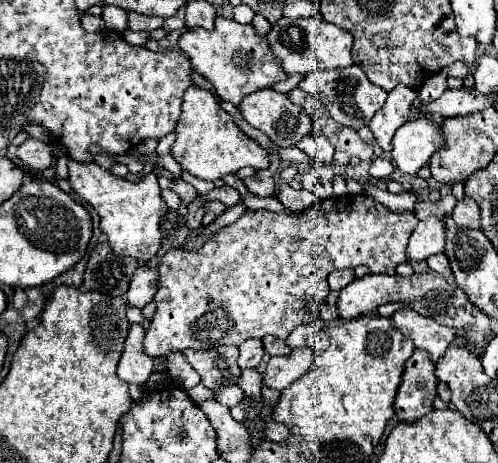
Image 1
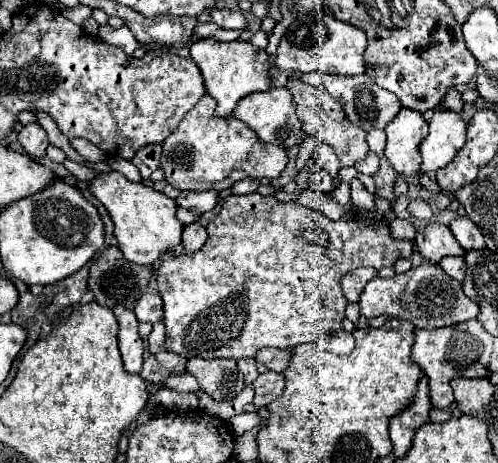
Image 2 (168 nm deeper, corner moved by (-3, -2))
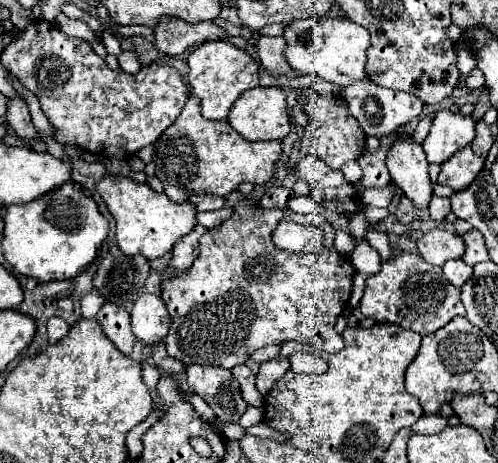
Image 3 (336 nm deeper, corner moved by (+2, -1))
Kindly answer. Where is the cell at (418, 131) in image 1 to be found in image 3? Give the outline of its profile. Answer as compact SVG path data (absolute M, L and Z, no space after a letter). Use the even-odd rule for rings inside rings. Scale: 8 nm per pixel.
M448 109L438 111L434 115L434 125L422 143L428 163L444 163L456 151L466 147L476 135L474 125L476 121L472 117L464 117Z

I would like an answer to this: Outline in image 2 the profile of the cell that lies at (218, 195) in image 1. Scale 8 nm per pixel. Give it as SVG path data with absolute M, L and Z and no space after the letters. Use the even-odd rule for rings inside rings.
M259 192L225 198L219 214L207 224L207 234L209 238L199 252L175 256L157 270L157 286L165 306L165 348L185 358L241 360L255 358L265 346L293 348L305 342L325 344L325 350L333 354L349 354L355 346L355 338L341 326L345 318L341 278L359 266L393 266L397 258L411 258L413 252L411 242L391 238L385 220L363 222L347 216L333 222L325 220L325 216L313 208L295 202L279 202L273 194ZM315 226L329 232L329 248L323 252L299 240L299 230Z

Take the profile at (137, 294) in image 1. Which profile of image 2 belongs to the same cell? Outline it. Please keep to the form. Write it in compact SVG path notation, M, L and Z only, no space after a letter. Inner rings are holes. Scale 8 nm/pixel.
M147 292L135 306L135 316L139 322L155 324L163 320L163 300L157 292Z

